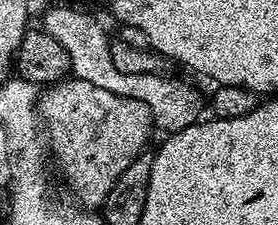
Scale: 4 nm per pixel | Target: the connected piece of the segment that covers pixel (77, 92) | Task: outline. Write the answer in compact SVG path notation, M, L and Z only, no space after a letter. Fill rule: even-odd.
M67 77L60 83L47 86L41 92L38 104L38 114L44 124L48 136L48 151L58 162L58 171L66 178L70 191L75 195L83 208L98 209L108 197L112 185L116 185L116 177L136 161L142 151L147 150L152 132L152 120L148 113L148 105L140 101L132 101L132 97L120 97L116 93L108 93L108 89L99 89L97 85L83 79Z

